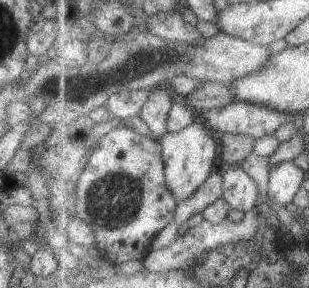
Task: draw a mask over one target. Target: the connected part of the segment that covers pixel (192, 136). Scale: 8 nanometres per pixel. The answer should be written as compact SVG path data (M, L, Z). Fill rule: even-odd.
M198 117L193 125L189 125L179 133L169 131L160 142L164 149L167 179L178 202L193 197L216 171L215 163L219 157L219 143L215 141L211 129L201 117Z

